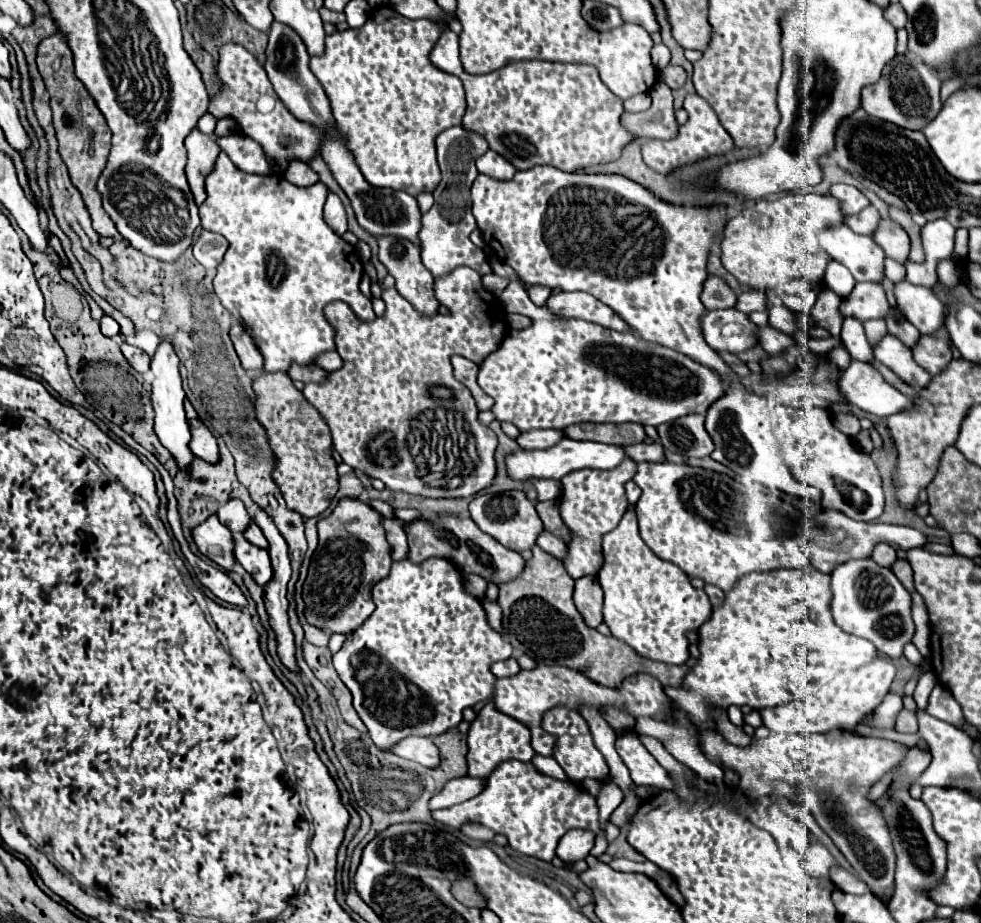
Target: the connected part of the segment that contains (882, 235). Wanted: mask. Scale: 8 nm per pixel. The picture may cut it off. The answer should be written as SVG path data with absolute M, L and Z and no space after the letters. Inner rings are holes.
M882 219L876 233L872 235L872 239L876 239L876 243L884 249L886 257L890 257L898 263L904 263L908 259L910 239L908 239L906 231L892 219Z

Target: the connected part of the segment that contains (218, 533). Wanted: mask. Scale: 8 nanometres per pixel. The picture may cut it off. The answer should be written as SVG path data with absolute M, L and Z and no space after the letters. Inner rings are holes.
M212 515L202 525L198 525L192 531L192 537L194 537L200 553L210 557L214 563L224 567L226 571L232 571L232 567L236 563L236 559L234 559L234 537L228 531L228 527L224 527L216 519L216 515Z

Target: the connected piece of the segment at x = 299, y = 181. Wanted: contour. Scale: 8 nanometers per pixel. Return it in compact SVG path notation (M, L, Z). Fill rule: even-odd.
M296 159L288 163L288 169L286 169L284 177L290 183L296 183L296 185L314 185L318 181L318 175L306 163L296 161Z

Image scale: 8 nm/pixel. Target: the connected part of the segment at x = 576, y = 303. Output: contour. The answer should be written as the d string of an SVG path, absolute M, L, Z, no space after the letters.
M556 293L548 299L544 307L560 317L576 317L616 331L630 329L610 307L600 303L598 299L592 299L592 295L588 293Z

